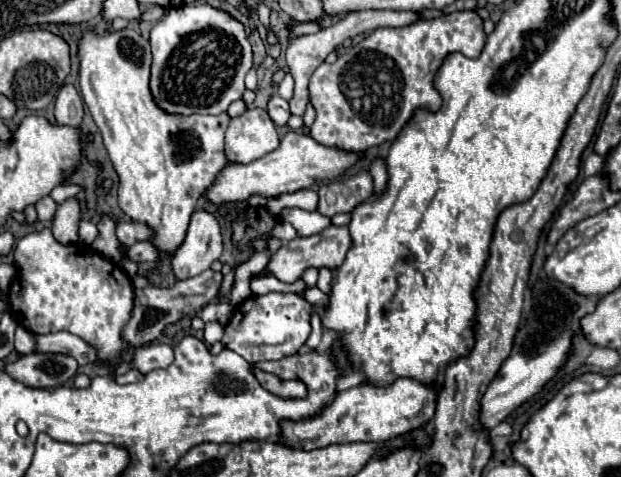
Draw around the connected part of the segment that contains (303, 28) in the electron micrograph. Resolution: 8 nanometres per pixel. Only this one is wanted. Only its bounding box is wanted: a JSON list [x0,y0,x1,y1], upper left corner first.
[289,23,321,39]

